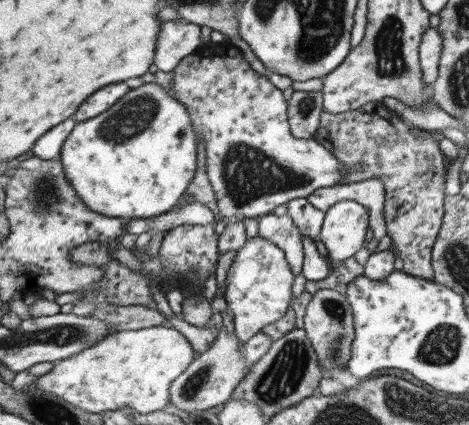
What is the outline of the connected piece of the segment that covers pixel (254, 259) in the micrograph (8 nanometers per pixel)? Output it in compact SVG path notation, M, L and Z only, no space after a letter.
M259 235L247 239L235 254L226 280L225 300L229 312L235 318L235 333L240 342L250 340L265 326L278 322L292 308L295 280L285 252L279 246Z

